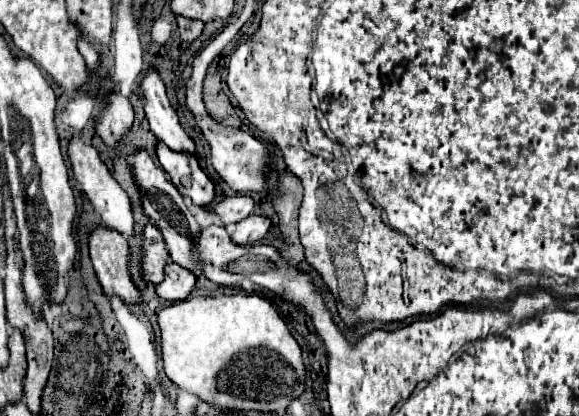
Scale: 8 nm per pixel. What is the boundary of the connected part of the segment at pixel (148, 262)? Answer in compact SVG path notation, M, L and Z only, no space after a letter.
M146 223L142 241L142 279L150 283L160 283L164 279L164 265L168 261L168 251L160 231Z

